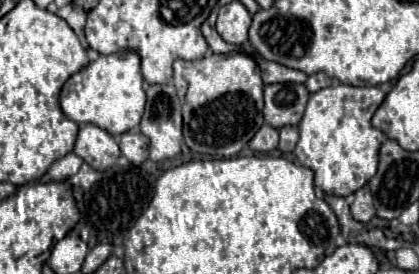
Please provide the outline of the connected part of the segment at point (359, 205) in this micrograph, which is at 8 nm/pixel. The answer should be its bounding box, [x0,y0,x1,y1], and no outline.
[351,185,375,223]

